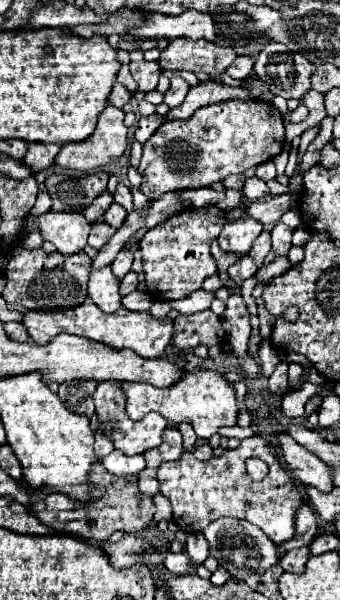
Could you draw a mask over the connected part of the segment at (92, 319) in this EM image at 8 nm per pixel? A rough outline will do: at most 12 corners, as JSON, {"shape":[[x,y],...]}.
{"shape":[[89,297],[67,311],[27,311],[45,345],[59,333],[155,359],[173,321],[123,307],[107,315]]}

